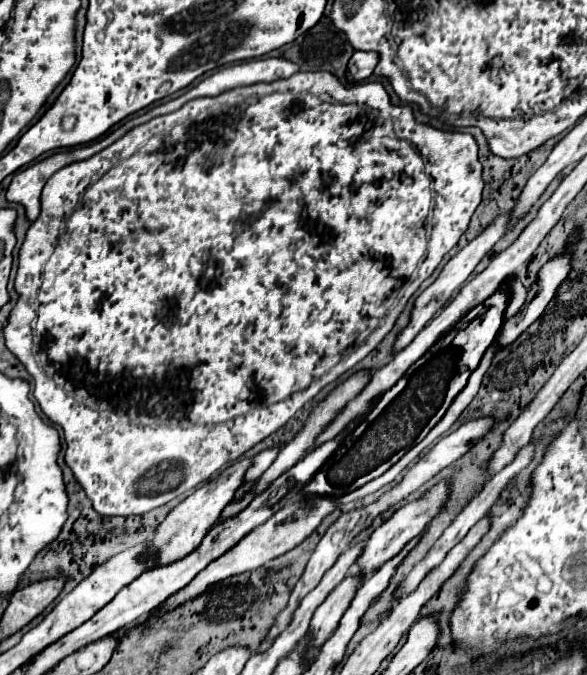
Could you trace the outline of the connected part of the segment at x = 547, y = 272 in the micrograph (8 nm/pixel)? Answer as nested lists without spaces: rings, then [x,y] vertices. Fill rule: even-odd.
[[[567,254],[549,260],[541,268],[537,282],[527,292],[527,302],[523,304],[523,310],[519,310],[519,314],[515,314],[511,322],[503,324],[503,342],[499,342],[499,346],[511,344],[527,326],[531,326],[531,322],[535,322],[541,316],[547,302],[553,298],[557,286],[563,282],[565,274],[569,272],[569,268],[571,266]]]

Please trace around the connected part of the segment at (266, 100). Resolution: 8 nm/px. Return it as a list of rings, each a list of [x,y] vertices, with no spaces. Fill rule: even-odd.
[[[297,72],[287,80],[239,88],[237,92],[227,92],[225,96],[219,98],[197,98],[173,114],[159,116],[143,126],[133,128],[123,138],[119,138],[119,142],[111,144],[109,148],[101,150],[89,160],[65,166],[63,170],[55,172],[55,176],[51,176],[43,188],[41,214],[27,230],[27,238],[19,250],[19,268],[15,278],[15,290],[19,298],[5,326],[5,342],[7,348],[19,358],[19,362],[33,376],[35,382],[33,396],[39,402],[41,412],[53,424],[59,424],[63,428],[67,440],[65,462],[73,470],[83,490],[87,492],[95,512],[101,516],[145,514],[161,504],[167,504],[179,494],[185,494],[193,490],[197,484],[209,480],[227,462],[235,462],[257,442],[261,442],[263,438],[279,430],[309,400],[313,400],[329,382],[337,380],[343,372],[353,368],[378,346],[393,328],[407,300],[413,296],[413,292],[417,292],[421,283],[439,266],[445,254],[459,242],[461,234],[469,226],[475,208],[481,202],[481,190],[483,190],[481,164],[477,160],[477,144],[471,134],[435,130],[431,126],[419,124],[413,118],[409,106],[391,106],[389,94],[379,82],[345,88],[339,82],[335,82],[331,74],[327,74],[327,80],[315,76],[317,74],[311,72]],[[275,90],[309,92],[309,94],[291,94],[291,92],[275,92]],[[323,92],[331,94],[337,102],[359,104],[359,106],[325,102],[321,98]],[[369,106],[379,112],[387,112],[391,118],[379,118],[379,114],[375,114],[375,110],[371,110]]]

